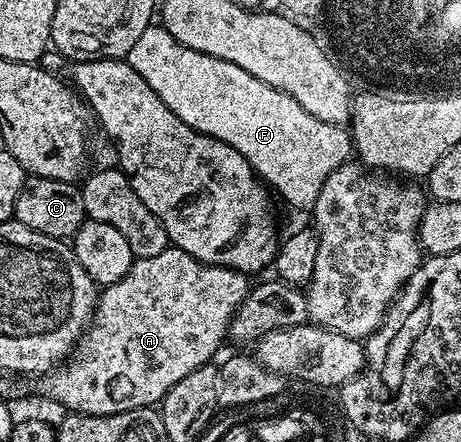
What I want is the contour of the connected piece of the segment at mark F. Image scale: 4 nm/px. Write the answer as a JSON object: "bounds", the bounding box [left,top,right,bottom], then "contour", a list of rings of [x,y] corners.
{"bounds":[127,23,354,210],"contour":[[[161,23],[149,25],[147,31],[143,31],[143,35],[139,35],[139,40],[136,41],[135,47],[131,47],[127,60],[131,67],[135,67],[135,71],[139,71],[139,75],[143,75],[143,79],[147,79],[147,87],[151,87],[151,91],[155,91],[155,95],[159,95],[159,99],[163,99],[163,103],[167,103],[167,107],[171,107],[171,111],[175,111],[175,115],[179,115],[179,119],[183,119],[183,123],[187,123],[187,127],[191,127],[203,135],[211,135],[215,139],[235,147],[235,151],[239,151],[239,155],[243,155],[243,159],[247,159],[247,163],[251,163],[251,167],[257,173],[257,176],[265,182],[266,186],[276,196],[278,193],[293,209],[312,210],[315,199],[319,199],[319,191],[323,191],[323,185],[327,183],[327,177],[341,165],[346,164],[354,152],[351,133],[346,126],[325,123],[323,119],[317,119],[315,115],[305,111],[290,94],[268,86],[264,81],[249,75],[247,71],[243,71],[242,67],[237,67],[235,64],[225,62],[223,59],[213,58],[211,55],[204,54],[201,51],[195,51],[190,49],[190,47],[180,45]]]}

